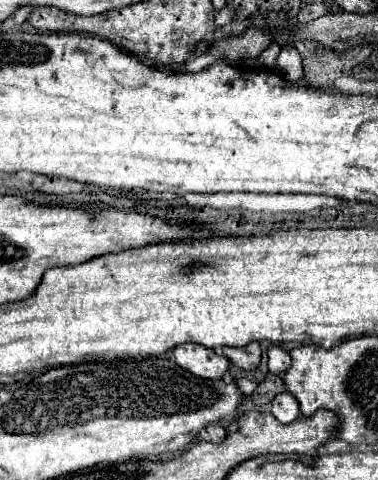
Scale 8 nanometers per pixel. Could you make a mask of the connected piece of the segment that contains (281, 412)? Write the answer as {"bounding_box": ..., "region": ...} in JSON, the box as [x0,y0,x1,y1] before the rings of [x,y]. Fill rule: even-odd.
{"bounding_box":[271,392,301,424],"region":[[[283,392],[283,394],[275,396],[275,400],[273,400],[271,404],[273,404],[273,410],[271,410],[271,412],[273,412],[283,424],[291,424],[291,422],[295,422],[295,420],[301,416],[299,404],[297,404],[297,400],[295,400],[289,392]]]}

